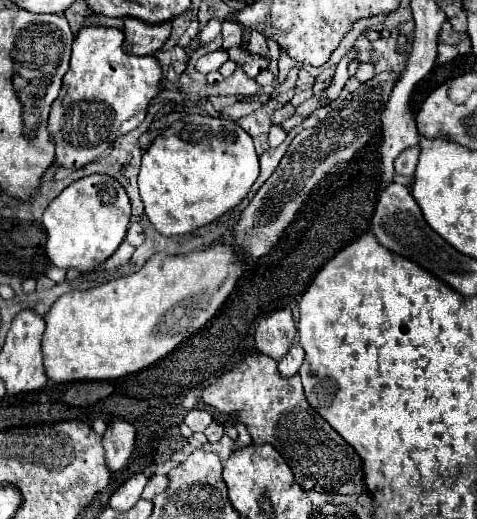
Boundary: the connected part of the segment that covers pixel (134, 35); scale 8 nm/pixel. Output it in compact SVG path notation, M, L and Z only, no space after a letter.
M136 18L124 20L124 50L134 56L152 56L170 36L170 22L152 26Z

